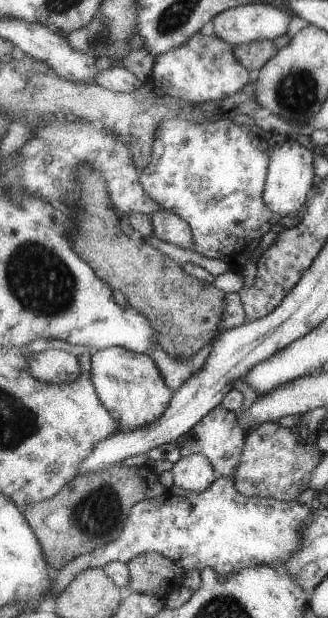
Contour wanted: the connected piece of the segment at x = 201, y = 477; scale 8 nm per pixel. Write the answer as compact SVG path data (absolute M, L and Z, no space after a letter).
M191 452L173 464L174 488L178 491L203 493L220 476L211 460L202 453Z

